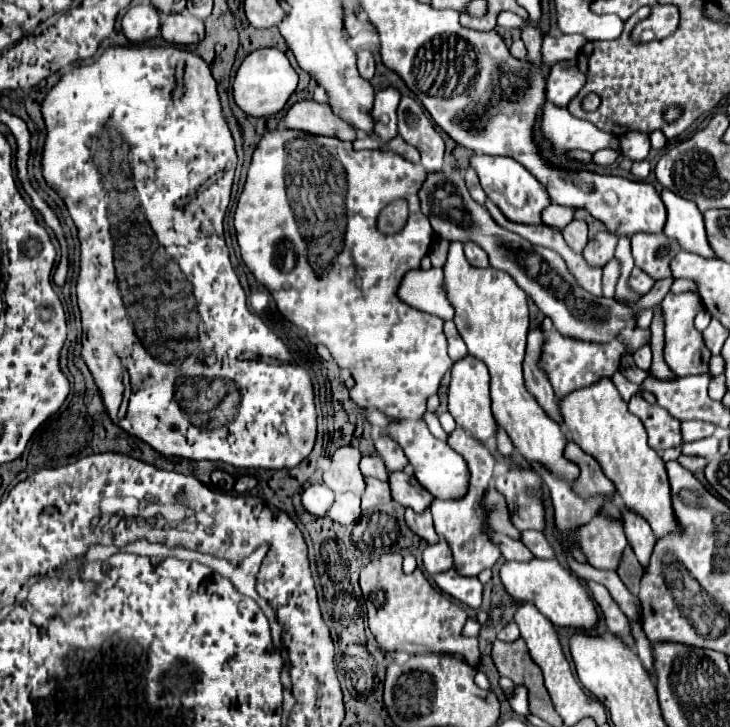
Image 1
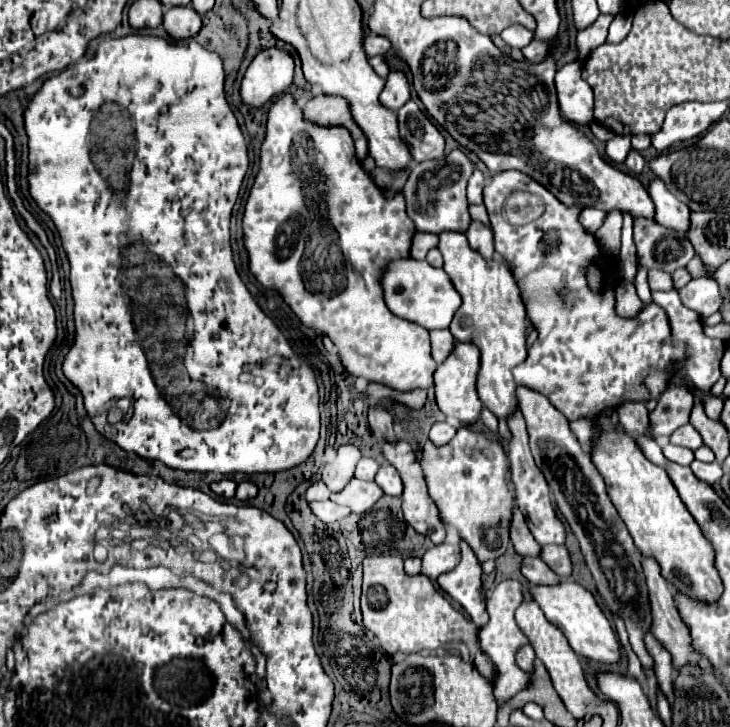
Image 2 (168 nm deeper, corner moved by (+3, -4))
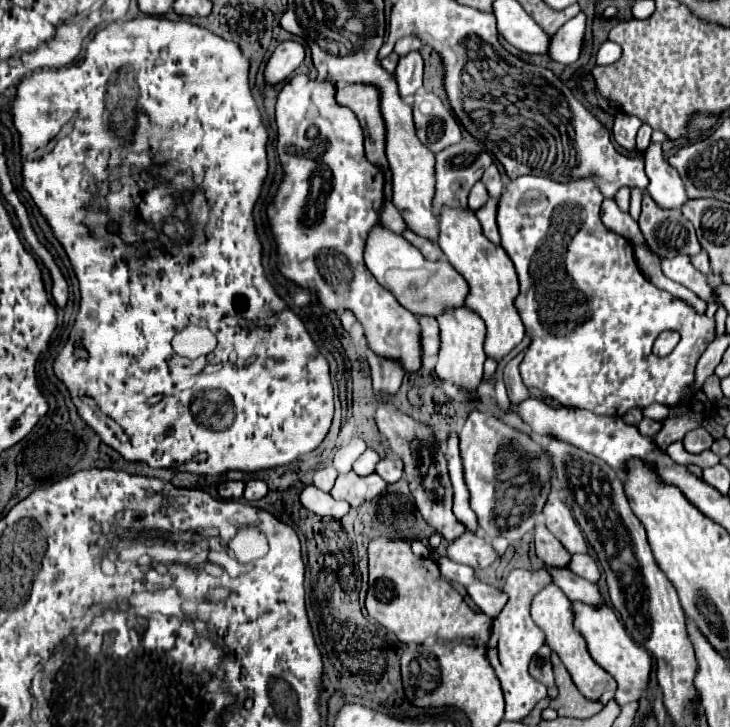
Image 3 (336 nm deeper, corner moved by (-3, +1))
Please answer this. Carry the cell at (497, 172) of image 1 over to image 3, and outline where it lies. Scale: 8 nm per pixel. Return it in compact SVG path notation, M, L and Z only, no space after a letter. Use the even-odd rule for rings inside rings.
M522 175L504 187L498 199L496 223L502 247L512 259L520 279L516 307L526 335L532 339L520 363L524 385L528 389L540 389L564 407L622 417L630 407L648 407L652 403L676 405L682 399L686 387L694 381L696 361L706 345L714 341L714 319L698 315L684 301L648 283L634 261L632 243L602 225L602 199L592 181L556 183L546 177ZM666 329L678 331L682 339L670 355L658 357L652 353L652 345Z

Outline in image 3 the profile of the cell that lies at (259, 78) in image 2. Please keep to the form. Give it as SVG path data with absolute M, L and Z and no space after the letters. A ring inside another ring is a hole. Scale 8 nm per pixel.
M282 41L264 67L264 81L278 85L286 81L304 61L304 47L298 41Z

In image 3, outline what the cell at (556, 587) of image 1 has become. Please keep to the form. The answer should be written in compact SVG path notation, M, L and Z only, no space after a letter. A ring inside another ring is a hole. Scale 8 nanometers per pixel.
M572 601L572 611L574 611L574 627L584 637L590 657L618 681L618 691L614 695L616 703L624 705L630 701L638 701L640 693L646 689L648 683L652 661L650 653L632 641L632 637L626 633L622 621L616 617L612 607L608 605L592 607L580 601Z

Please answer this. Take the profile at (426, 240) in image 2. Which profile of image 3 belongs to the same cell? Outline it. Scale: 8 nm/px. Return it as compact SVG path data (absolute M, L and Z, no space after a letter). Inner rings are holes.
M386 201L386 203L384 203L384 207L380 209L380 219L382 219L382 223L384 223L392 233L402 235L404 231L408 231L408 223L404 221L402 211L398 211L398 207L394 207L392 201Z

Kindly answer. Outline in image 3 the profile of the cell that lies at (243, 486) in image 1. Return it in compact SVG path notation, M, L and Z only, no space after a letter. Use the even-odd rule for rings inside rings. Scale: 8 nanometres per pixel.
M250 479L248 483L246 483L246 489L244 489L244 499L246 501L258 501L258 499L262 499L264 495L266 495L266 483L264 481L260 481L260 479Z

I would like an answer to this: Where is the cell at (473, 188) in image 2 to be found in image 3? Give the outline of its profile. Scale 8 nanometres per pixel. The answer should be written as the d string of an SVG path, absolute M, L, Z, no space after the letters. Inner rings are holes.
M490 165L490 167L484 171L482 183L486 185L490 197L498 197L498 195L502 193L502 189L504 189L504 183L502 183L502 177L500 177L500 171L498 171L496 165Z

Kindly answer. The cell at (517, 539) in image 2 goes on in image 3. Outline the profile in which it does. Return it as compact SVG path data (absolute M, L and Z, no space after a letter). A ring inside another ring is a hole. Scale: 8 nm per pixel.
M536 523L534 527L534 545L536 545L536 555L554 567L566 567L570 561L570 553L558 543L556 537L544 527L544 523Z

